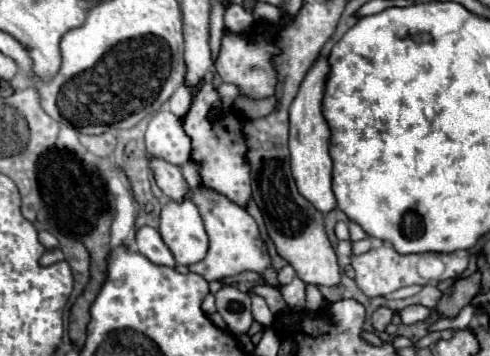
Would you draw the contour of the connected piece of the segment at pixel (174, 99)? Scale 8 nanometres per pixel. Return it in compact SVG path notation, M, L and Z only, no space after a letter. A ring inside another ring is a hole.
M181 84L175 94L169 98L167 102L167 108L177 114L177 116L185 116L185 112L189 110L189 102L191 102L191 96L193 96L193 90L187 88L185 84Z

